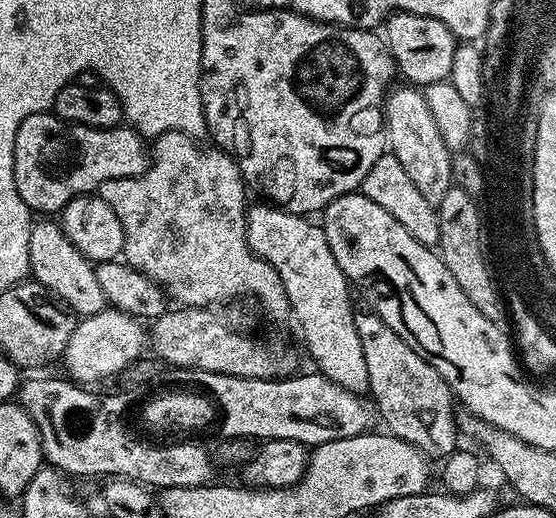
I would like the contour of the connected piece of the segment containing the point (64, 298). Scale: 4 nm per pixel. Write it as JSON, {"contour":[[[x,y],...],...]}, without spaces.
{"contour":[[[53,218],[39,219],[42,219],[39,223],[38,220],[31,222],[28,237],[28,261],[33,282],[45,287],[59,304],[65,305],[75,316],[85,317],[107,310],[104,289],[100,289],[100,281],[96,281],[95,264],[86,259],[72,241],[68,241],[61,226],[50,220]]]}

